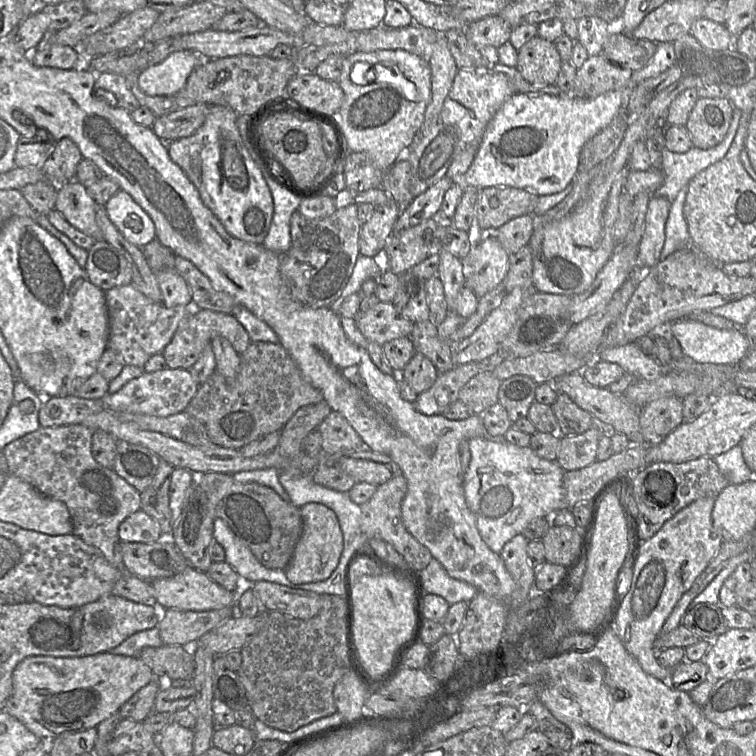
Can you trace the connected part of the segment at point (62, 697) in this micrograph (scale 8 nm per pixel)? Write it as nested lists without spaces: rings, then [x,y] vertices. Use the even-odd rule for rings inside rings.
[[[110,652],[81,657],[29,656],[13,670],[12,693],[2,711],[17,718],[42,741],[51,741],[64,733],[95,728],[154,679],[152,670],[134,656]]]

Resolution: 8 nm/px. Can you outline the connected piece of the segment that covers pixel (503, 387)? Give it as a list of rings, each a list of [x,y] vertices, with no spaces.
[[[515,375],[501,382],[498,402],[505,408],[512,423],[527,417],[529,408],[535,401],[537,386],[525,375]]]

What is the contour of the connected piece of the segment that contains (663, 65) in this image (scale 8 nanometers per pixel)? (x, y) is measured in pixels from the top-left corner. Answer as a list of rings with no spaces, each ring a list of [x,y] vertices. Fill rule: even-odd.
[[[657,43],[651,61],[641,70],[633,71],[630,83],[620,90],[603,93],[593,99],[581,99],[572,94],[514,93],[495,113],[487,125],[473,162],[461,179],[465,186],[480,189],[488,187],[514,187],[525,189],[538,196],[556,194],[564,190],[575,178],[579,156],[584,144],[611,123],[626,103],[632,89],[645,79],[656,77],[675,63],[673,43]]]

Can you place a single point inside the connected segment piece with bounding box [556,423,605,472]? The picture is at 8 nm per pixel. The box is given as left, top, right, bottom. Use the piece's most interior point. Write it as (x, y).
(575, 452)

